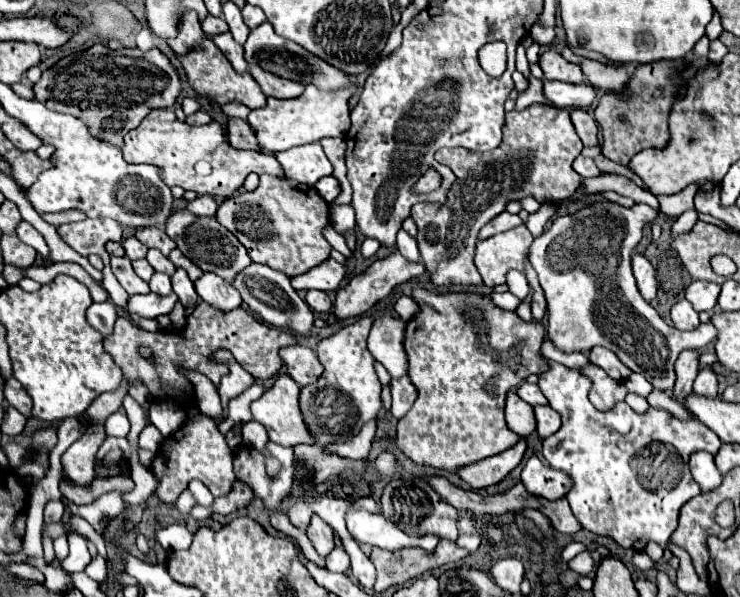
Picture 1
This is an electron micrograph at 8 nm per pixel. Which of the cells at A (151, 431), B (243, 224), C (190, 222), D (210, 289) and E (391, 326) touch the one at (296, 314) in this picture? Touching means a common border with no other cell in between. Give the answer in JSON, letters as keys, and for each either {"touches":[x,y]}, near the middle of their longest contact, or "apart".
{"A":"apart","B":{"touches":[272,268]},"C":{"touches":[240,272]},"D":{"touches":[238,292]},"E":"apart"}

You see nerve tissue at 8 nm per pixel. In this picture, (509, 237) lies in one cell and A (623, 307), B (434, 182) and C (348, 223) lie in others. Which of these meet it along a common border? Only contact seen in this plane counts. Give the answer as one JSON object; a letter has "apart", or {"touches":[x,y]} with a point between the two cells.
{"A":{"touches":[529,248]},"B":"apart","C":"apart"}

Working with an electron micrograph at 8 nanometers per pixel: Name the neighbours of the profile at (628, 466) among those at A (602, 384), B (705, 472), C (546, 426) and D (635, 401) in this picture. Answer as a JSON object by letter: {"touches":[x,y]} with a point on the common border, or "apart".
{"A":{"touches":[590,391]},"B":{"touches":[689,467]},"C":{"touches":[560,418]},"D":{"touches":[634,409]}}

